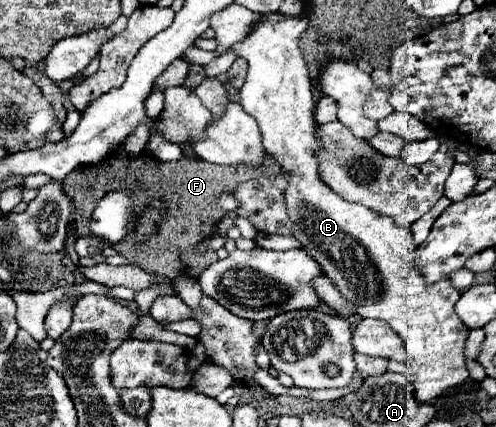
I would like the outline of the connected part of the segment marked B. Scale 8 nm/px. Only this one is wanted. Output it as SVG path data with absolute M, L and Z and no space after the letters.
M262 17L260 21L256 21L256 25L252 25L244 41L238 41L228 49L248 61L248 75L240 89L240 97L242 97L240 103L246 109L246 113L250 113L256 119L262 133L264 149L282 163L286 173L292 173L284 199L290 219L294 221L294 237L322 265L322 271L328 277L332 277L338 289L342 289L342 295L358 303L356 313L360 317L384 319L404 339L406 353L412 359L410 373L412 373L416 397L418 401L432 403L438 395L442 395L442 391L468 379L466 355L464 355L466 335L460 335L460 331L464 331L466 327L454 311L454 305L460 299L460 291L454 289L448 279L442 279L434 285L426 285L422 281L420 273L414 269L416 245L412 241L410 229L402 229L400 225L394 225L394 219L380 215L368 207L348 203L330 187L326 187L326 183L320 181L316 155L314 155L318 151L318 141L314 137L316 121L312 115L314 109L312 91L310 91L312 85L310 85L308 65L300 49L300 37L306 31L306 27L308 27L308 17L282 17L276 21Z

